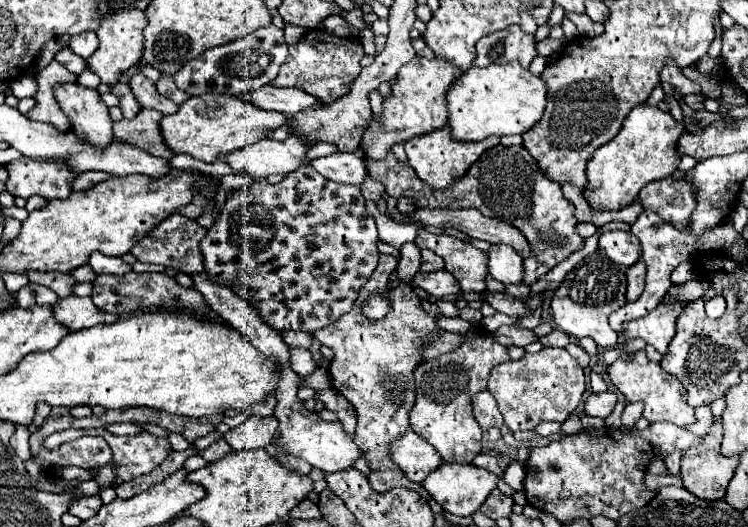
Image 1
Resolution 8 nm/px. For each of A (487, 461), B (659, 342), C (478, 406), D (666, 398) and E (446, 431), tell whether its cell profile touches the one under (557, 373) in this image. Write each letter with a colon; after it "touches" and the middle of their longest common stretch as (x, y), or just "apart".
A: apart
B: apart
C: touches (496, 403)
D: apart
E: touches (491, 369)

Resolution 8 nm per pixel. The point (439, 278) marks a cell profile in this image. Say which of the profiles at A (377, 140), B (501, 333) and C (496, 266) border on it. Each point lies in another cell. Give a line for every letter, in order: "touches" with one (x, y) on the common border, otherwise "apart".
A: apart
B: apart
C: apart

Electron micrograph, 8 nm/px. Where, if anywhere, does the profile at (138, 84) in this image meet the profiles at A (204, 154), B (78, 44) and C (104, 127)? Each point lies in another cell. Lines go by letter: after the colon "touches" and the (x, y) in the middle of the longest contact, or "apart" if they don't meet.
A: touches (174, 112)
B: apart
C: apart

